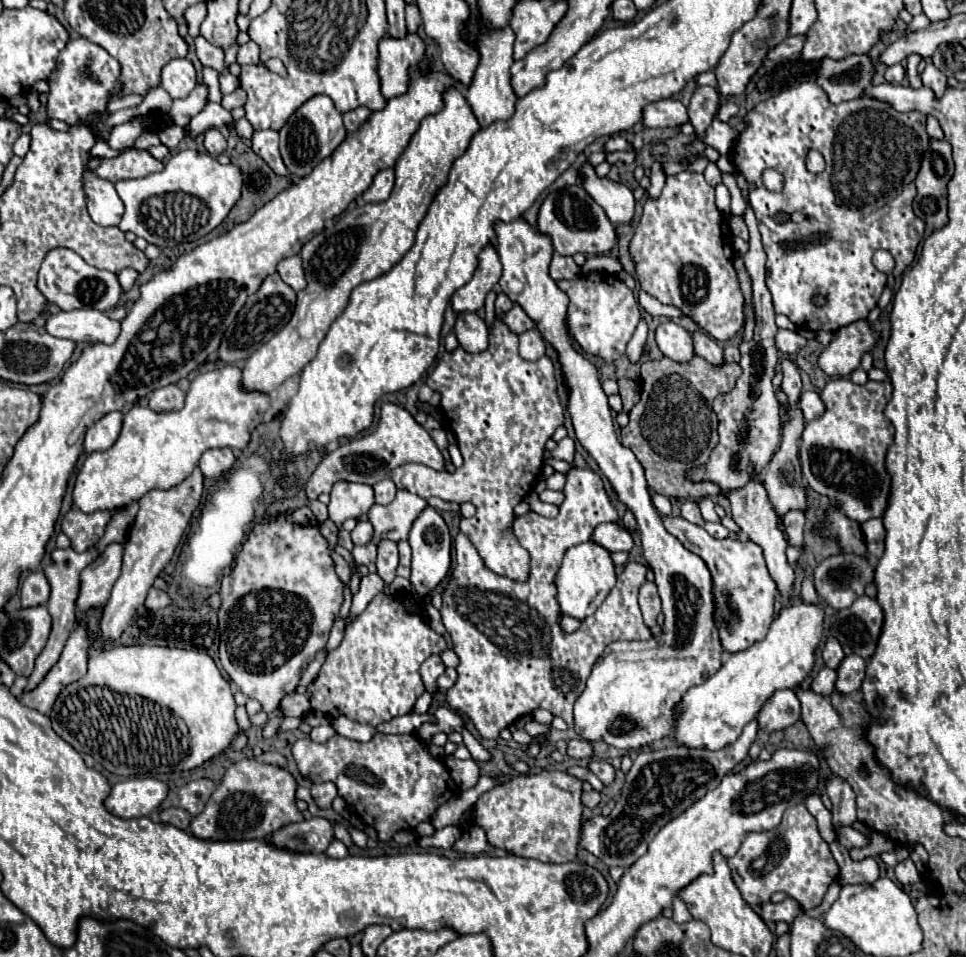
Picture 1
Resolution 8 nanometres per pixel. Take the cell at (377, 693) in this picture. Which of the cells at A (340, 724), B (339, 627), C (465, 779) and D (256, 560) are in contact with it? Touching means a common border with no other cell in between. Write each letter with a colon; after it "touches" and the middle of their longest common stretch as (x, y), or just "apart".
A: touches (355, 720)
B: touches (340, 641)
C: apart
D: touches (281, 700)

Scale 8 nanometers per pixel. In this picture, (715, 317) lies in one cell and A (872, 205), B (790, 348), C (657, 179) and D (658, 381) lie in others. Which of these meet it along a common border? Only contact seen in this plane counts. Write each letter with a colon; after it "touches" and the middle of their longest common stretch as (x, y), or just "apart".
A: apart
B: apart
C: touches (660, 191)
D: apart

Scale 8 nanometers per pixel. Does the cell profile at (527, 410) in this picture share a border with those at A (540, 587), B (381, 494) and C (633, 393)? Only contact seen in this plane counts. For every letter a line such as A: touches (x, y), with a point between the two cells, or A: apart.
A: touches (493, 570)
B: touches (393, 482)
C: apart

